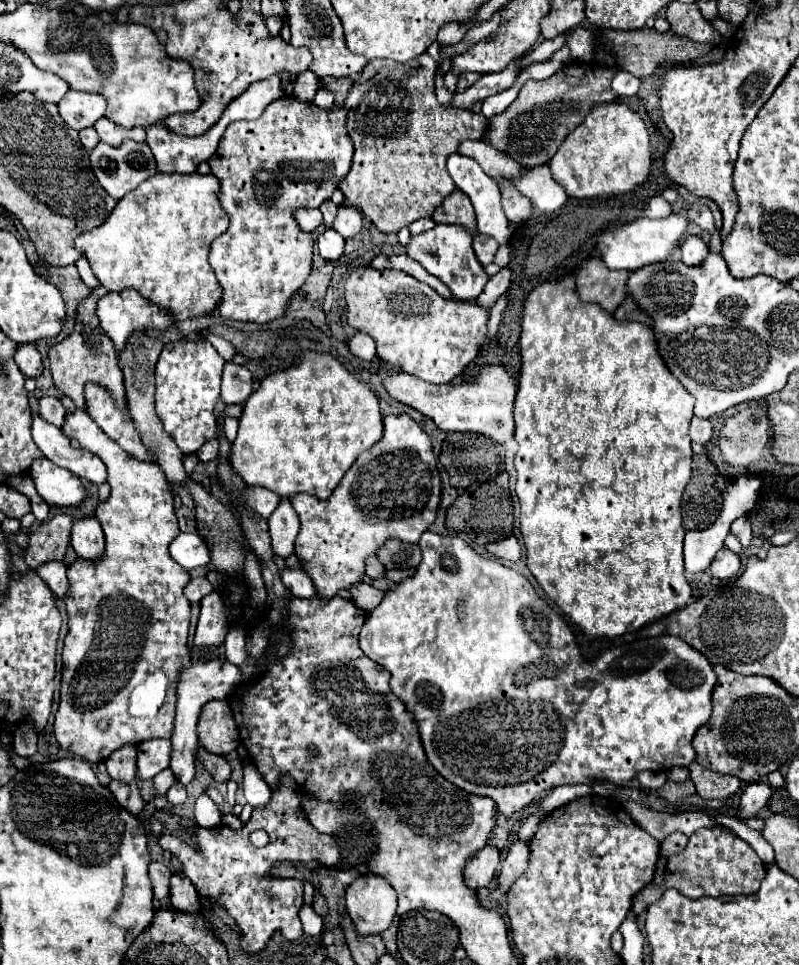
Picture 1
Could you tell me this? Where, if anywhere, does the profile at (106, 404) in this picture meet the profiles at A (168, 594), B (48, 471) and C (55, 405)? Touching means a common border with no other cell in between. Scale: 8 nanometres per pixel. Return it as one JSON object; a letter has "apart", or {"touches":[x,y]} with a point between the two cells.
{"A":{"touches":[116,441]},"B":"apart","C":"apart"}

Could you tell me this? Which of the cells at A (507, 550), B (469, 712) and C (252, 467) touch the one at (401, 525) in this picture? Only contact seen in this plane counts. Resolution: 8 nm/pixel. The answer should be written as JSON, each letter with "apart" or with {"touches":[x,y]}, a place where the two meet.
{"A":"apart","B":{"touches":[421,535]},"C":{"touches":[346,471]}}

